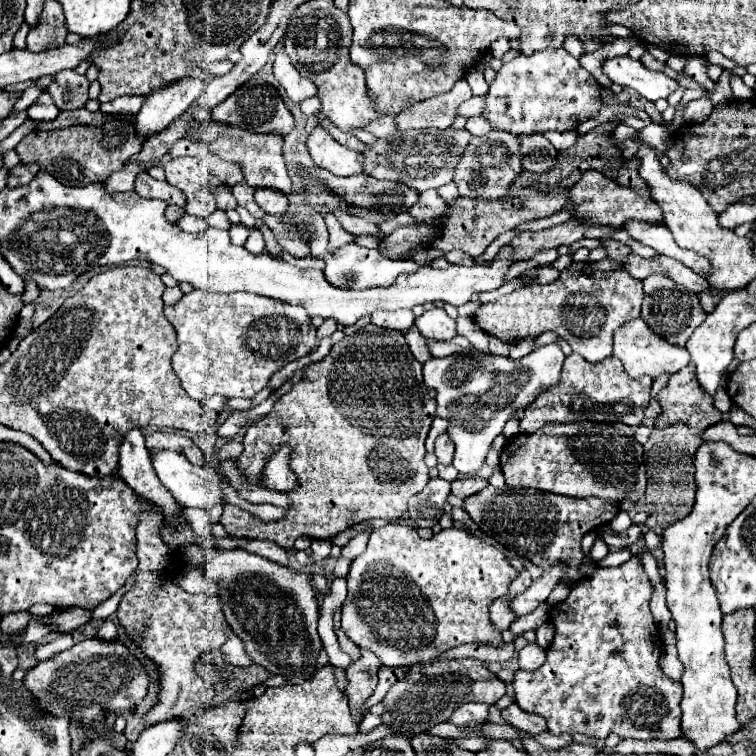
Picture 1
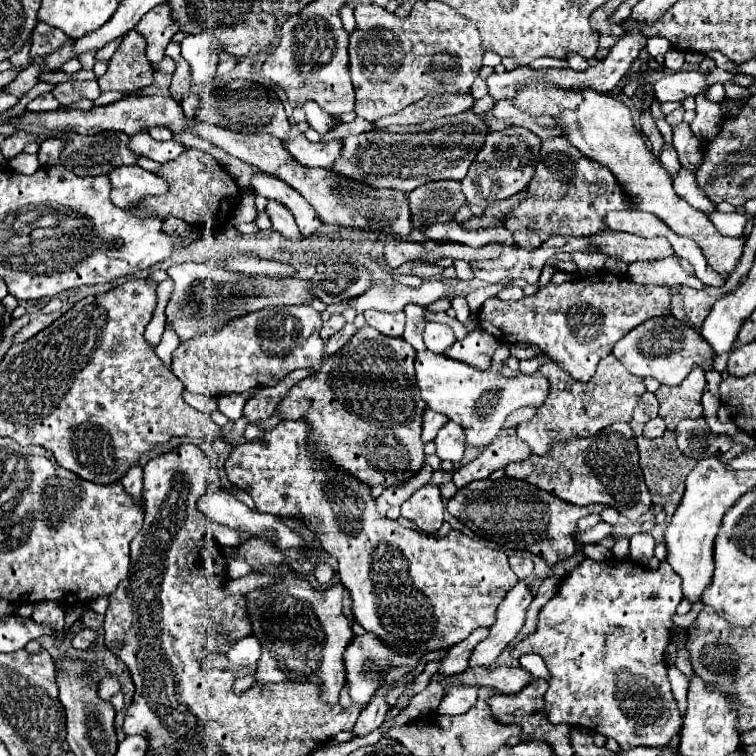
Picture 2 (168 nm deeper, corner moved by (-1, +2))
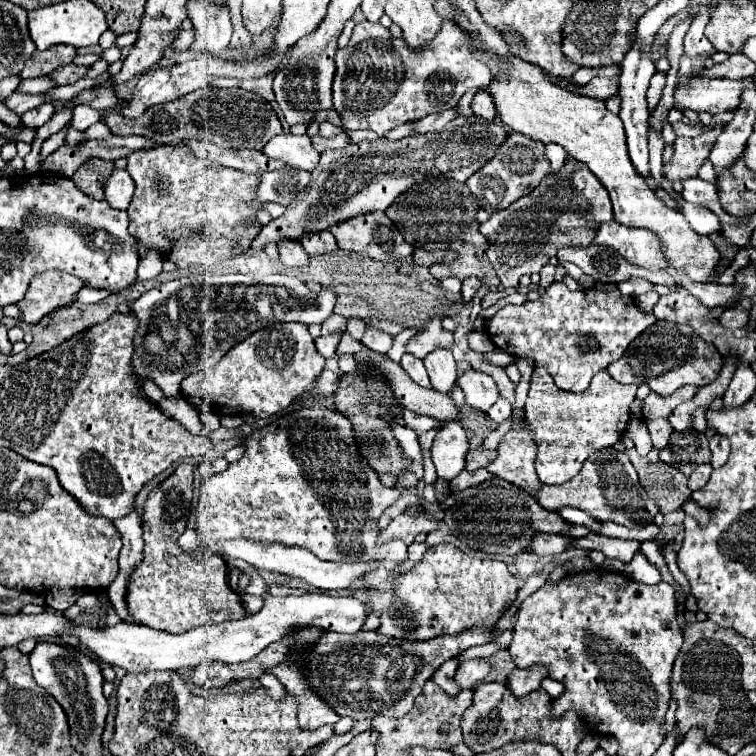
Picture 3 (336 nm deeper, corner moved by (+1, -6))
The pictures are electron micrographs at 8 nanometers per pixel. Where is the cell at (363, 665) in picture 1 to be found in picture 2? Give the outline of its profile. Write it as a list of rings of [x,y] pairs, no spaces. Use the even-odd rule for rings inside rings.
[[[381,686],[381,690],[379,690],[377,696],[369,702],[369,706],[361,710],[359,720],[357,720],[355,726],[353,726],[353,736],[365,736],[365,734],[377,730],[377,728],[383,724],[385,714],[387,714],[387,710],[389,710],[389,706],[385,704],[387,692],[389,692],[389,686]]]

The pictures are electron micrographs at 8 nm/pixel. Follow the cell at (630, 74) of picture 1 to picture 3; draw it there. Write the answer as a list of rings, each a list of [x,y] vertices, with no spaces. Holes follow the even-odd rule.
[[[699,78],[697,84],[677,86],[673,94],[673,106],[679,110],[695,112],[725,112],[739,106],[741,82],[727,78]]]

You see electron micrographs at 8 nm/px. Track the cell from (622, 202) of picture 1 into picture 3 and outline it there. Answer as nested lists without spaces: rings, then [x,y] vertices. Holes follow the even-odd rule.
[[[567,156],[561,170],[547,174],[541,186],[513,202],[509,208],[491,214],[479,230],[489,242],[487,256],[501,284],[519,286],[523,274],[539,272],[559,248],[591,246],[593,228],[607,220],[611,220],[611,200],[605,186],[583,162]]]

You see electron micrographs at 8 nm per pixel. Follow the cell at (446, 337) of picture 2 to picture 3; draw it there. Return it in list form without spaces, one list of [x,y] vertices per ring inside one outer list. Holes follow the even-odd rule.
[[[437,348],[425,356],[425,368],[429,372],[431,384],[437,392],[447,392],[457,380],[455,358],[449,348]]]

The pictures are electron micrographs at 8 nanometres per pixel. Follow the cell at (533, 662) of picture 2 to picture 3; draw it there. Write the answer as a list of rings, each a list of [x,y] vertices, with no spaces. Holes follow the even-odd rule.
[[[545,678],[543,682],[541,682],[541,688],[549,694],[549,696],[553,696],[553,698],[557,698],[557,696],[561,696],[563,694],[563,684],[561,682],[557,682],[557,680],[551,680],[551,678]]]

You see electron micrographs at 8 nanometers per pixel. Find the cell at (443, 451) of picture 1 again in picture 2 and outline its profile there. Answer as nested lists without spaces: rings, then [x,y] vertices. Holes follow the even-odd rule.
[[[449,420],[439,430],[439,434],[437,434],[437,438],[433,442],[437,446],[437,456],[441,460],[447,460],[447,462],[453,462],[453,464],[461,462],[463,450],[465,450],[465,434],[463,434],[459,424]]]

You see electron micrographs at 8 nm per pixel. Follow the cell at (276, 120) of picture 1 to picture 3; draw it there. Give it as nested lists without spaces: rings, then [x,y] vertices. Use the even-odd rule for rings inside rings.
[[[215,86],[189,92],[183,98],[169,104],[151,106],[139,118],[127,118],[117,110],[105,108],[103,122],[113,130],[113,134],[119,136],[141,134],[167,144],[181,142],[185,138],[199,138],[235,150],[241,148],[261,150],[273,136],[283,134],[281,122],[267,100],[241,88],[215,88]]]

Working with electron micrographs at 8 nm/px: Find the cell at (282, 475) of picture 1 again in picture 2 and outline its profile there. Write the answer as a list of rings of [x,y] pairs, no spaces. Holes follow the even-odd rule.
[[[285,420],[285,422],[279,422],[273,430],[265,432],[259,440],[235,446],[229,452],[227,460],[225,460],[225,472],[227,472],[227,478],[229,478],[229,482],[233,486],[241,488],[243,492],[247,492],[253,498],[257,512],[265,512],[265,514],[273,514],[273,516],[281,516],[281,518],[297,518],[299,522],[303,522],[315,534],[315,538],[319,540],[321,548],[325,552],[329,552],[333,558],[339,560],[339,576],[341,576],[341,582],[351,592],[355,620],[367,632],[375,632],[383,642],[389,644],[391,650],[405,652],[405,654],[409,654],[409,652],[437,652],[437,650],[449,648],[449,646],[465,640],[475,630],[475,626],[493,626],[495,612],[497,612],[497,606],[501,604],[501,598],[519,582],[519,578],[515,576],[515,572],[511,570],[511,566],[507,562],[507,554],[503,554],[499,550],[491,550],[485,544],[481,544],[481,542],[477,542],[477,540],[461,534],[459,530],[451,530],[443,538],[433,538],[433,536],[425,536],[425,534],[419,534],[415,530],[409,530],[409,528],[401,526],[397,520],[389,520],[389,518],[377,514],[375,498],[369,494],[369,486],[365,486],[365,482],[353,478],[351,474],[345,474],[345,470],[337,470],[337,466],[333,466],[333,462],[329,464],[329,462],[323,460],[323,456],[317,456],[317,454],[313,454],[309,450],[309,424],[305,420]]]

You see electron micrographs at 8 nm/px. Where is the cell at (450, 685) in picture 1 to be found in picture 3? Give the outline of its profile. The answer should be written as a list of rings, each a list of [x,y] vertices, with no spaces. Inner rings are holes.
[[[529,666],[525,670],[515,668],[507,678],[507,686],[513,692],[513,696],[521,698],[521,696],[527,696],[531,690],[537,690],[545,676],[547,676],[545,666]]]

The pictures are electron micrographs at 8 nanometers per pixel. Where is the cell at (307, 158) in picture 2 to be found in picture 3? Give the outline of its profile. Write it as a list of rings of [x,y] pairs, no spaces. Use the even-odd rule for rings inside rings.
[[[295,134],[275,136],[271,138],[271,142],[267,142],[263,152],[273,160],[281,160],[291,168],[307,172],[315,170],[315,166],[319,164],[319,152],[313,148],[309,136],[295,136]]]

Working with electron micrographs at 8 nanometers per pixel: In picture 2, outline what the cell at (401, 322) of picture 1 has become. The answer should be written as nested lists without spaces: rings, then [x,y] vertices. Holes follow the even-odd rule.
[[[369,310],[369,314],[365,314],[365,320],[371,328],[379,330],[385,336],[393,336],[393,338],[403,336],[403,328],[405,328],[405,314],[403,312],[387,314],[387,312]]]

